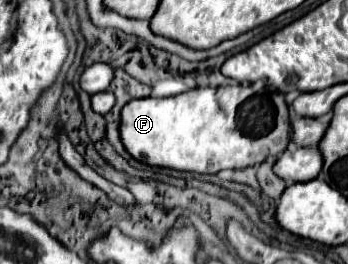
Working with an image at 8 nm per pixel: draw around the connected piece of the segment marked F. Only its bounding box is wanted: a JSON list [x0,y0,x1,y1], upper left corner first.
[119,87,289,173]

